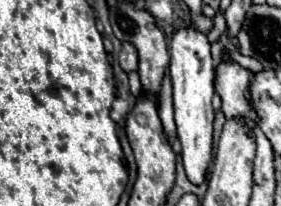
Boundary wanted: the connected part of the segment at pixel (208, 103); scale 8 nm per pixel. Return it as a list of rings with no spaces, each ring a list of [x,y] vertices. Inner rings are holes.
[[[194,26],[178,28],[170,40],[170,78],[174,86],[174,116],[178,138],[182,142],[182,160],[190,182],[202,184],[212,152],[212,122],[214,122],[214,62],[210,54],[210,40]]]

